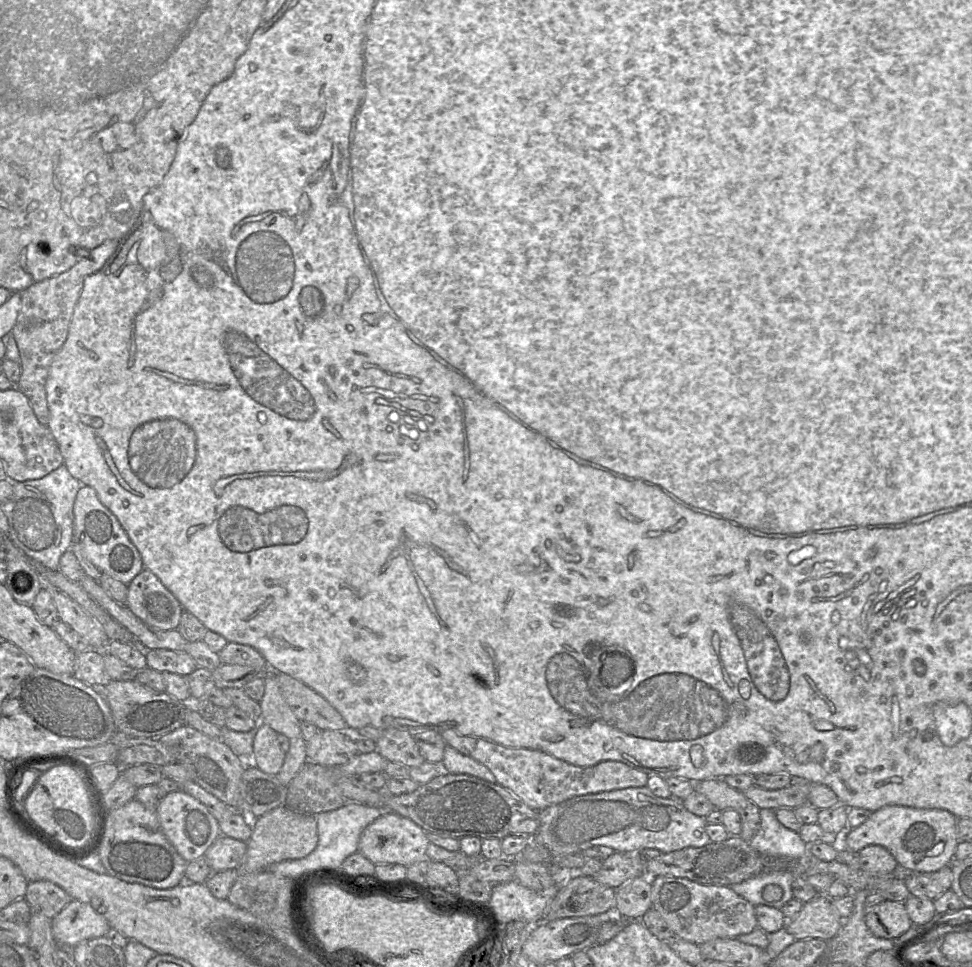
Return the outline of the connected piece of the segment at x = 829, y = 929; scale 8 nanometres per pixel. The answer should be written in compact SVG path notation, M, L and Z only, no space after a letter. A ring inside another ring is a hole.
M817 895L814 899L803 904L802 909L796 918L788 920L785 928L794 936L795 940L818 938L825 941L834 937L842 926L842 919L832 905L827 895Z

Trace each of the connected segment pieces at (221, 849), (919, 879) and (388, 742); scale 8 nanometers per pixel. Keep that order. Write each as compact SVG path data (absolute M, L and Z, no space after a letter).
M221 835L206 851L204 859L213 872L236 869L247 852L247 843Z
M951 865L934 872L913 872L904 879L911 896L935 900L951 889Z
M387 728L376 742L376 751L386 760L402 763L408 767L425 762L413 736L404 729Z

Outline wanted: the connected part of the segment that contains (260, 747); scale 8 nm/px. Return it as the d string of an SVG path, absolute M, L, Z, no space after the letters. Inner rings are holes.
M258 723L258 730L253 739L252 759L248 764L253 764L264 773L277 775L283 765L285 753L281 750L277 740L277 732L265 723Z

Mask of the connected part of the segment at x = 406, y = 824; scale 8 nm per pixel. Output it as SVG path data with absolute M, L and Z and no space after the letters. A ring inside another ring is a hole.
M384 811L362 831L358 842L358 852L375 865L400 864L409 867L426 860L429 843L427 833L412 820L392 811Z

